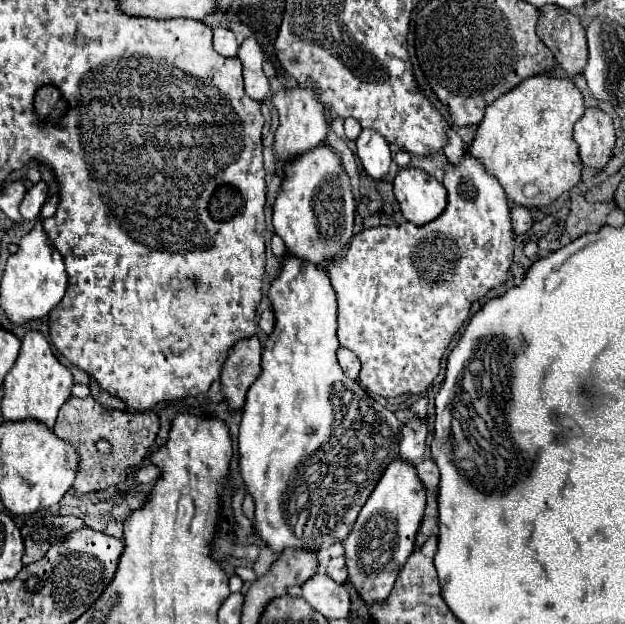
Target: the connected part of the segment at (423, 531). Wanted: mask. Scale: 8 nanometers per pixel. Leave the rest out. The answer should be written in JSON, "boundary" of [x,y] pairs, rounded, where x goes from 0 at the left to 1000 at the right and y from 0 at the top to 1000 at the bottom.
{"boundary":[[[678,829],[678,835],[675,835],[675,841],[672,841],[672,848],[669,848],[669,857],[666,857],[666,877],[672,880],[675,873],[678,873],[678,867],[691,857],[691,854],[698,854],[701,848],[698,848],[698,832],[694,829]]]}

